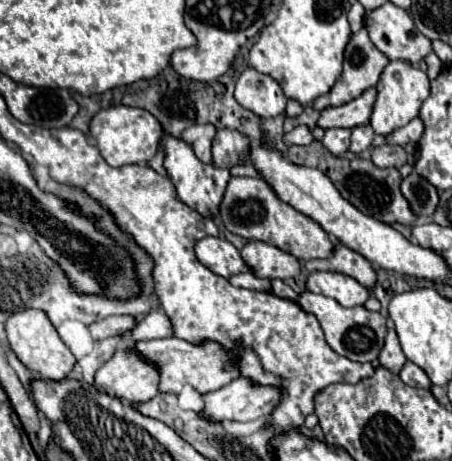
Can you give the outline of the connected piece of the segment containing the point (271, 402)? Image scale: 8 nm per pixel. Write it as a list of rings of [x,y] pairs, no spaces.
[[[239,377],[233,383],[203,395],[203,399],[205,399],[205,413],[209,413],[209,417],[213,421],[252,422],[252,427],[250,428],[253,429],[250,430],[250,434],[257,431],[261,427],[261,423],[269,421],[270,413],[277,407],[281,397],[283,397],[283,389],[271,387],[271,385],[253,383],[247,377]]]

